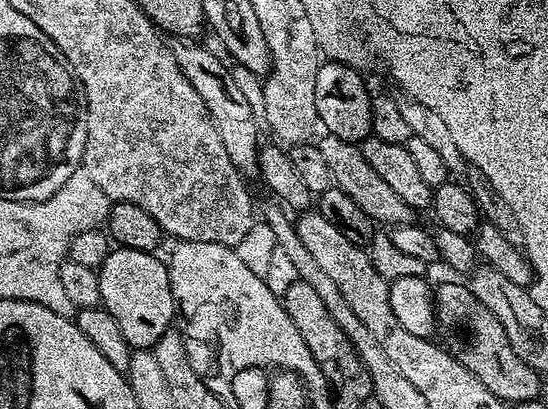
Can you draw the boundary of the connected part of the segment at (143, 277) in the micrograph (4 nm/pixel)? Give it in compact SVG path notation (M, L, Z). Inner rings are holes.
M110 249L99 271L99 292L101 305L115 316L115 320L119 320L119 329L134 350L150 349L159 336L174 325L175 303L169 283L169 267L156 253Z

